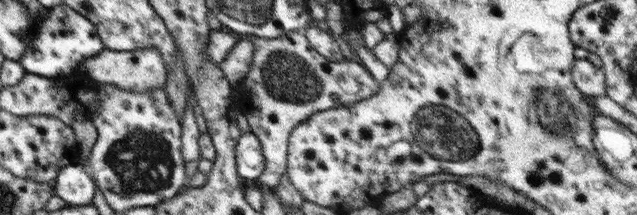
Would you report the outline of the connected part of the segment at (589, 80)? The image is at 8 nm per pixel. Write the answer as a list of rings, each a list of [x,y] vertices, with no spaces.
[[[587,58],[574,60],[572,80],[576,88],[588,98],[606,95],[605,72]]]

